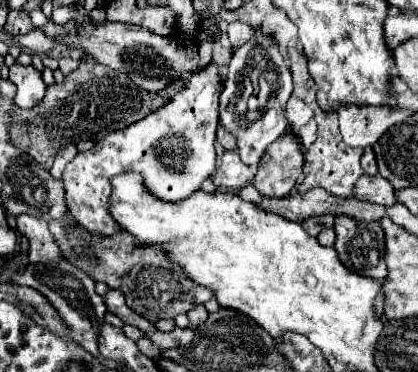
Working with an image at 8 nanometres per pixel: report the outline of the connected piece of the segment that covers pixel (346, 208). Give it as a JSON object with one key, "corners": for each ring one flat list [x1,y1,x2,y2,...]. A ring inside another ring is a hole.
{"corners":[[313,188,313,192,305,192,305,194,291,192,291,196,285,198,263,198,259,206,293,222,323,214,333,214,333,216,345,214,365,222,377,220,377,206,353,198,335,198,321,188]]}

